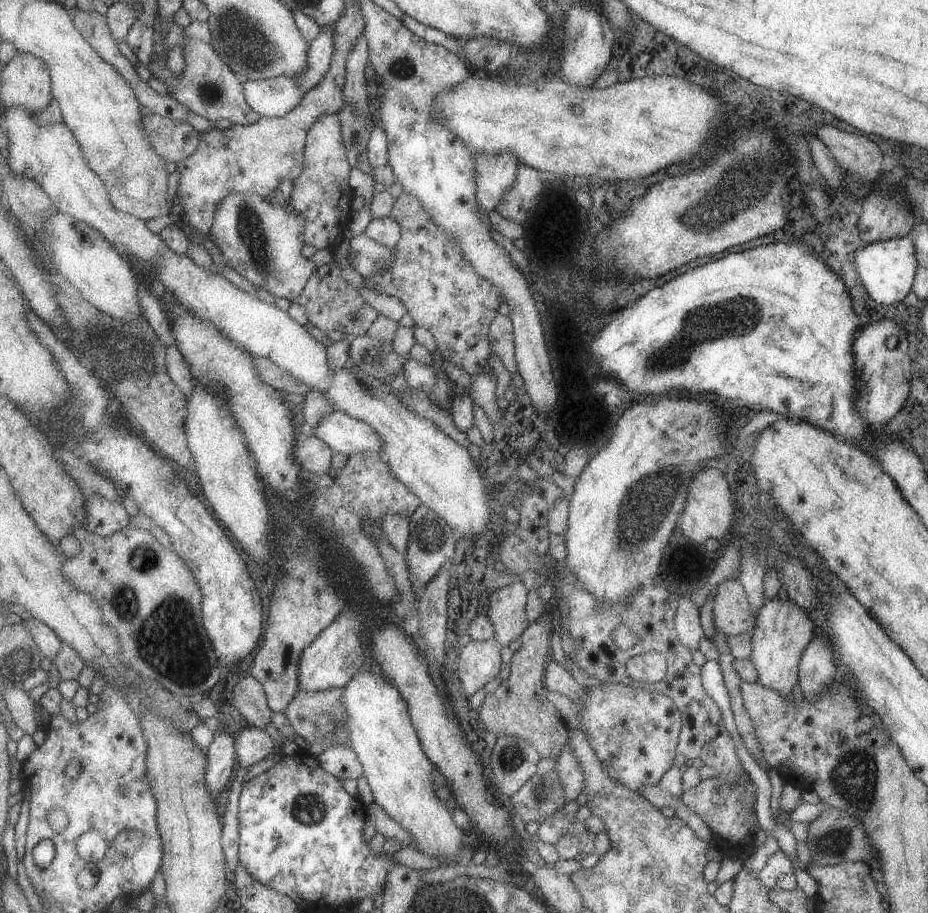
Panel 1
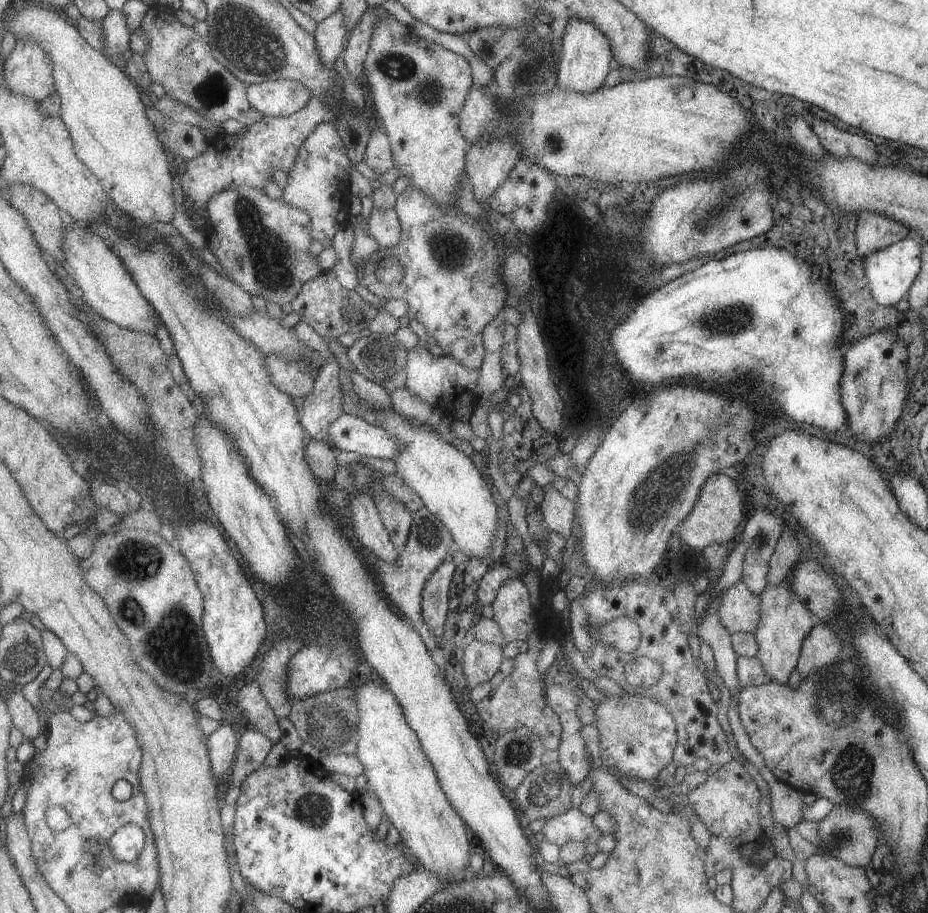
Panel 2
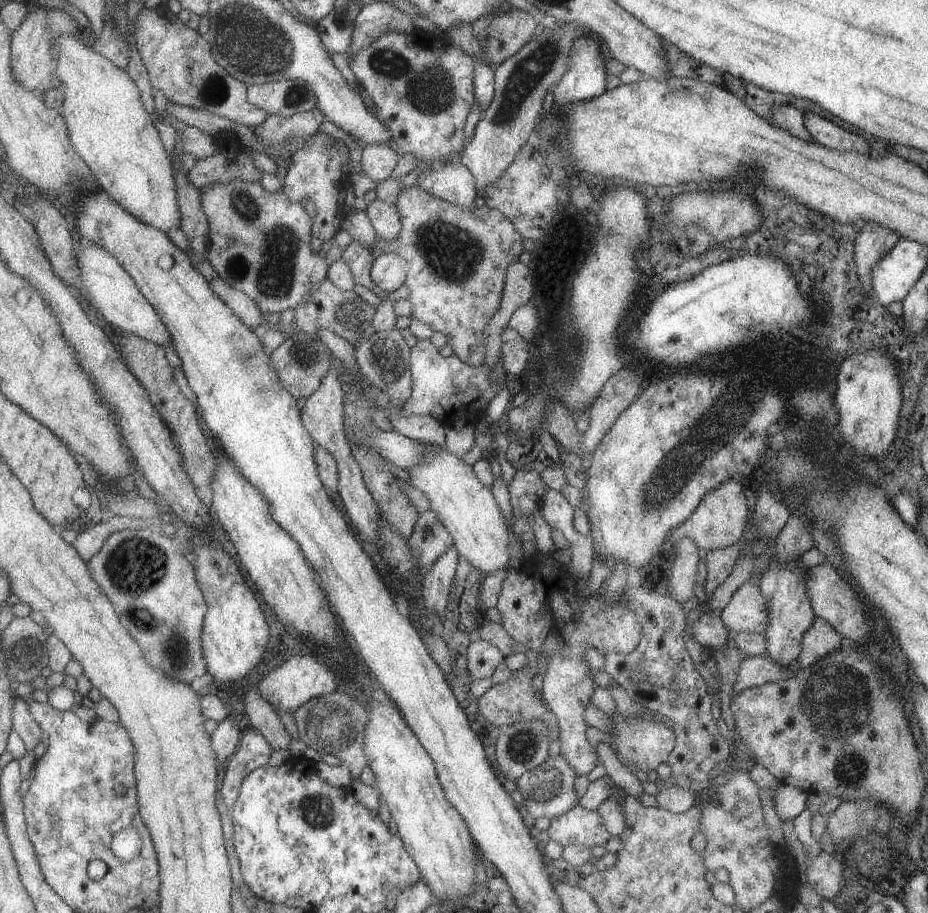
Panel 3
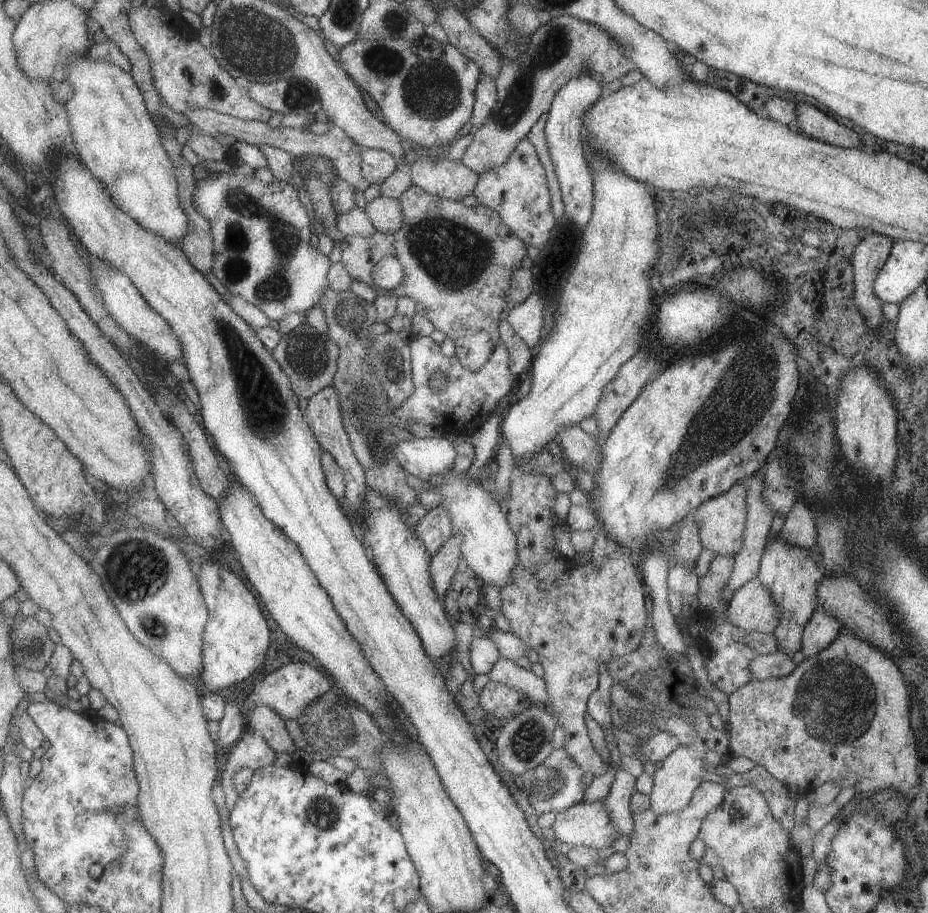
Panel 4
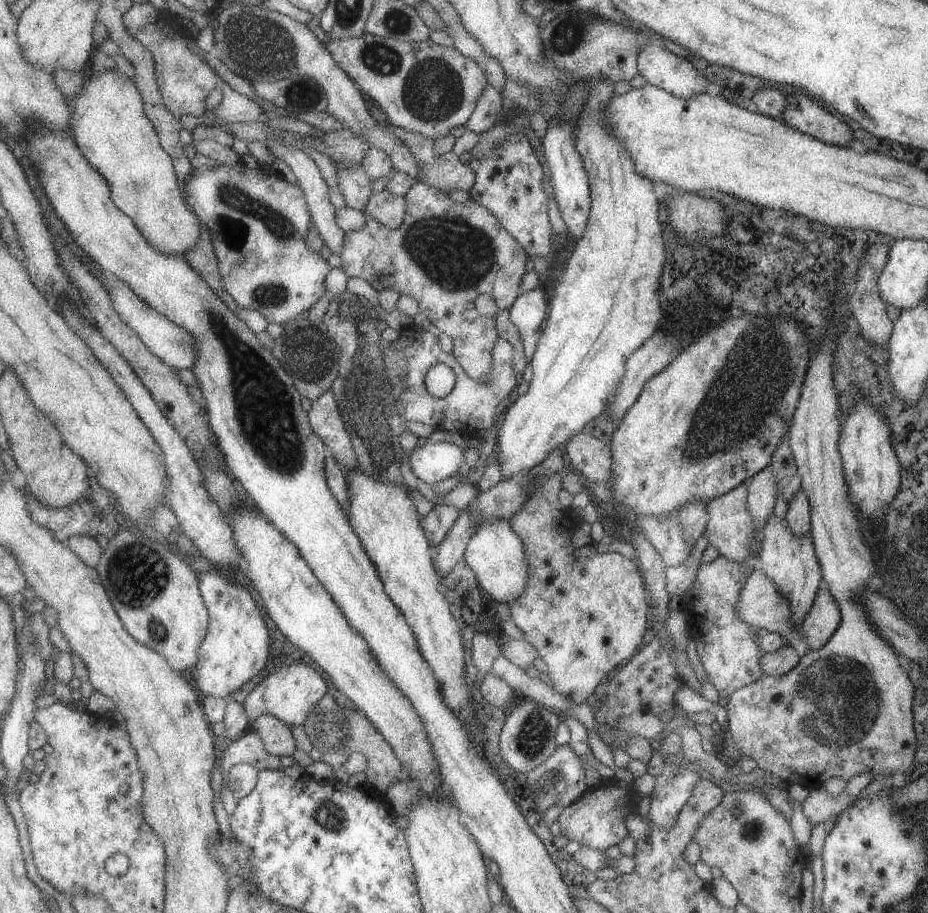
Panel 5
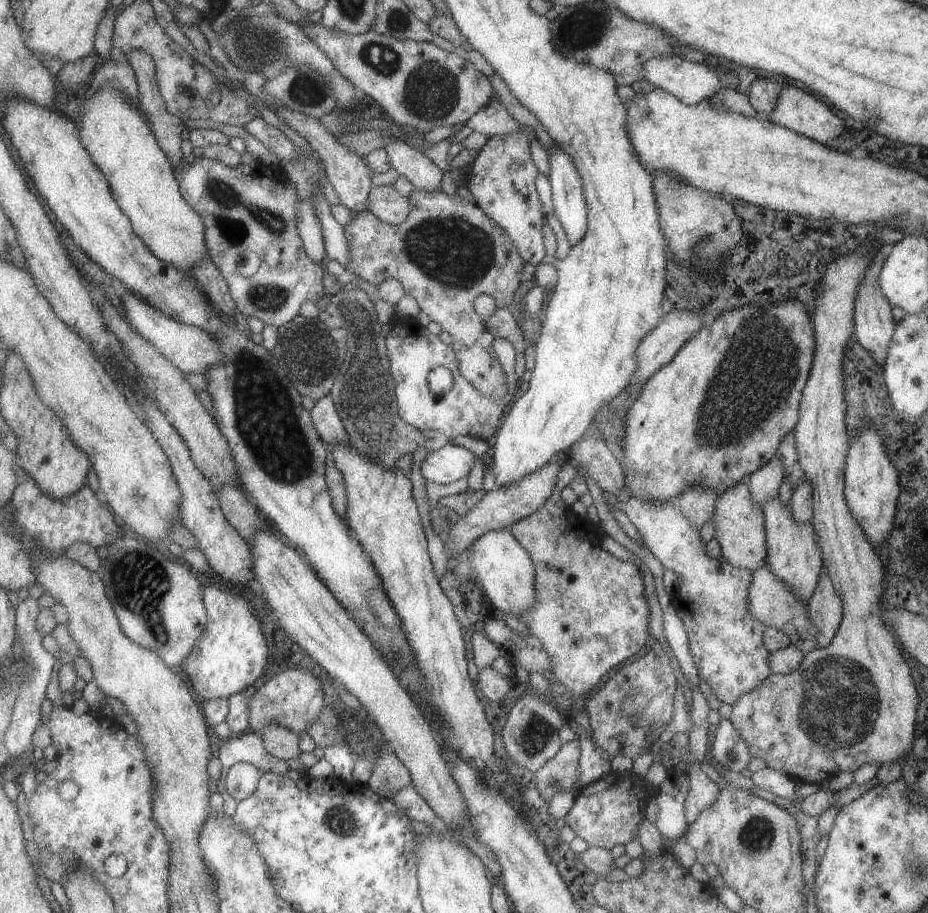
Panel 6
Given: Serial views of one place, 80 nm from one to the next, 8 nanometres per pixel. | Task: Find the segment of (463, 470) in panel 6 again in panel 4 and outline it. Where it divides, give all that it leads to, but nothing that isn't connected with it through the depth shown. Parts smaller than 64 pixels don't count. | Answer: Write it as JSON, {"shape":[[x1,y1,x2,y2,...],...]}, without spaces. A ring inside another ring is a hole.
{"shape":[[449,437,400,440,395,438,391,448,393,458,403,471,421,481,429,480,433,474,441,474,447,468,453,467,457,452]]}

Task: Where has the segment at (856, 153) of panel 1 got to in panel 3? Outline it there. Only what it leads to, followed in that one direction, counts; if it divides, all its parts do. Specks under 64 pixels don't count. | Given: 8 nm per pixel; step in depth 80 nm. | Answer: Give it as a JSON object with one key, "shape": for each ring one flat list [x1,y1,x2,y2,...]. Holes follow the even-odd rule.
{"shape":[[815,112,802,113,802,119,805,130,810,134,810,138,813,141,817,141,821,146,839,150,839,152,855,150,859,154,867,154,869,146,859,134,853,134,849,130,844,130,837,126,835,122,829,121]]}

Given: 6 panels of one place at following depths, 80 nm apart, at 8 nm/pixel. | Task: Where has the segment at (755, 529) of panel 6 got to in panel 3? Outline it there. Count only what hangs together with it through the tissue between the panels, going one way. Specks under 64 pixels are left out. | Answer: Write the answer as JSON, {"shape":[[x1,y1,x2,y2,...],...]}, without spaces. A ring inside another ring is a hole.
{"shape":[[737,478,720,484,715,490,707,493,689,518,682,522,679,534,690,538,702,553,740,544,742,530,748,519,745,489,743,481]]}

